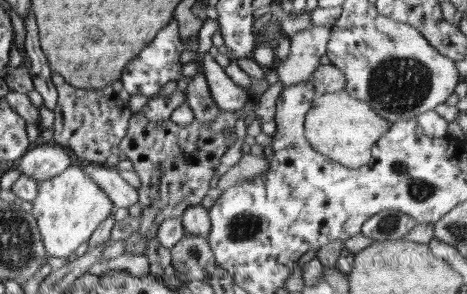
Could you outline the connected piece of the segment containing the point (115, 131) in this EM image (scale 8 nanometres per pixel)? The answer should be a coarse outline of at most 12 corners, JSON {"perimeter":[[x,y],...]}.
{"perimeter":[[54,72],[54,141],[104,165],[133,113],[110,86]]}

